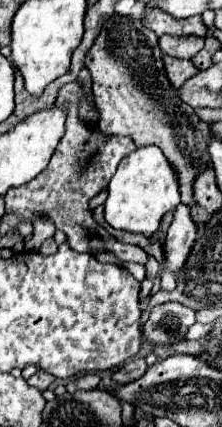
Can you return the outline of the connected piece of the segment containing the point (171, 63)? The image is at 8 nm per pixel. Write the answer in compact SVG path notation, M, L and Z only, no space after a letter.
M163 55L165 67L167 67L167 77L171 79L173 87L181 87L187 79L191 79L191 75L197 75L199 69L193 65L193 61L183 61L183 59L175 59L171 55Z

